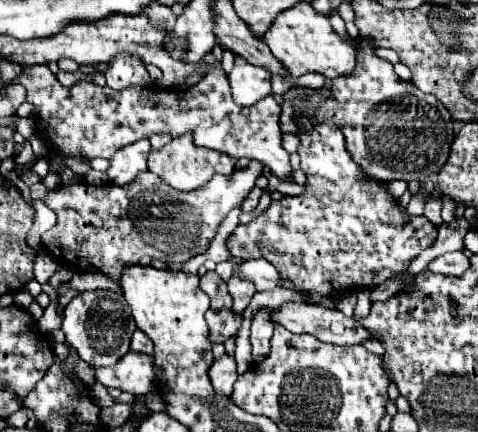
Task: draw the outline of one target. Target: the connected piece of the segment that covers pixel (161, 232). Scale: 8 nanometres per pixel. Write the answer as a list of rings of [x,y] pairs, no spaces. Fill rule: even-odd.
[[[251,161],[231,177],[213,177],[203,189],[191,193],[175,191],[149,171],[139,173],[125,187],[61,185],[45,197],[45,205],[57,215],[57,225],[41,241],[55,259],[69,261],[77,269],[97,269],[113,281],[119,281],[125,265],[135,265],[145,255],[167,265],[185,263],[209,247],[225,215],[245,201],[261,173],[263,165]]]

